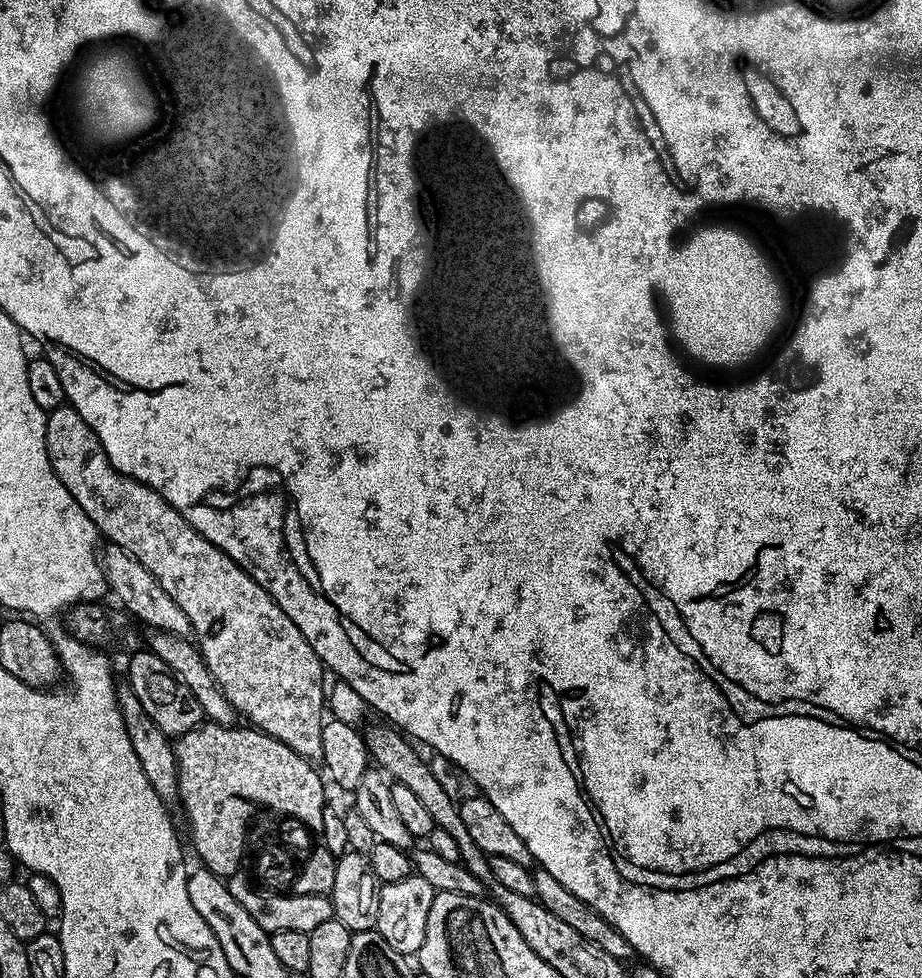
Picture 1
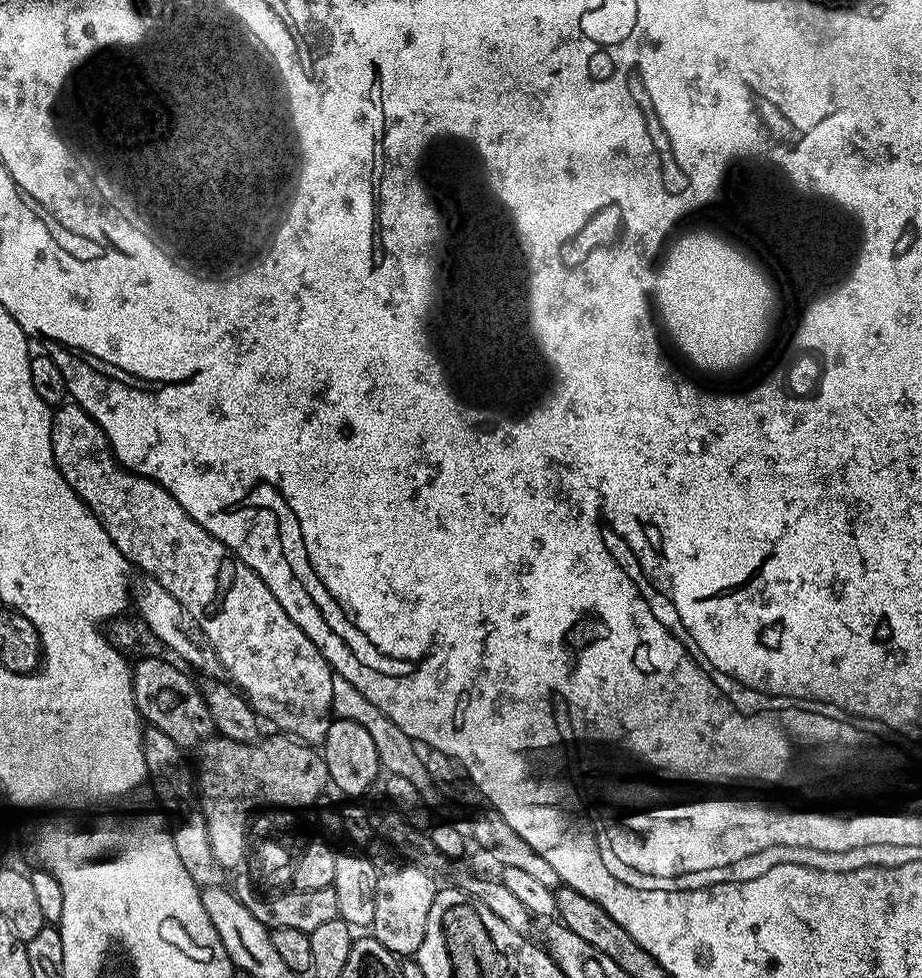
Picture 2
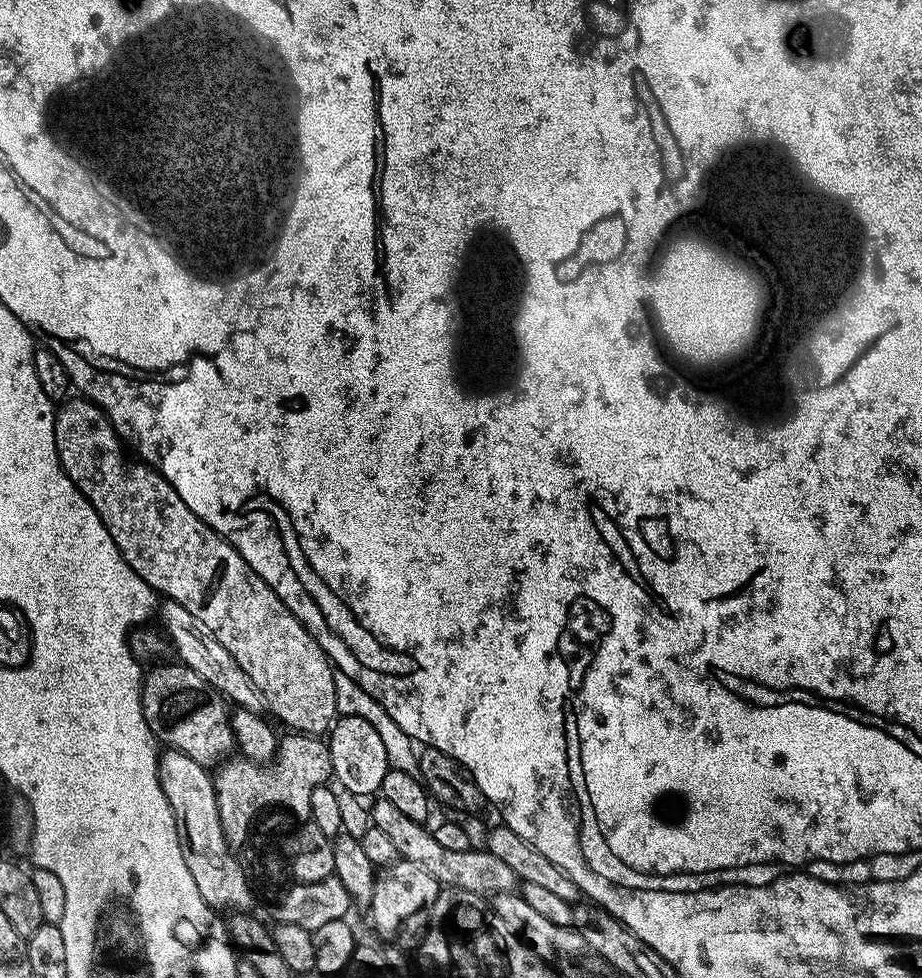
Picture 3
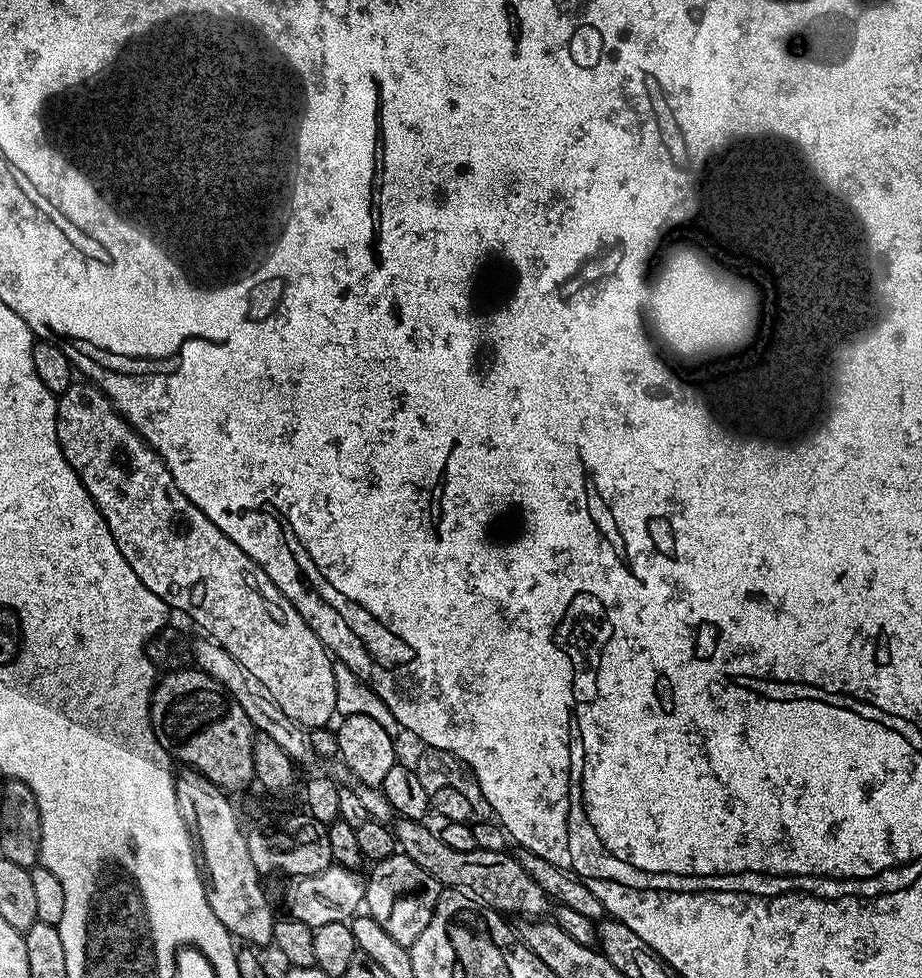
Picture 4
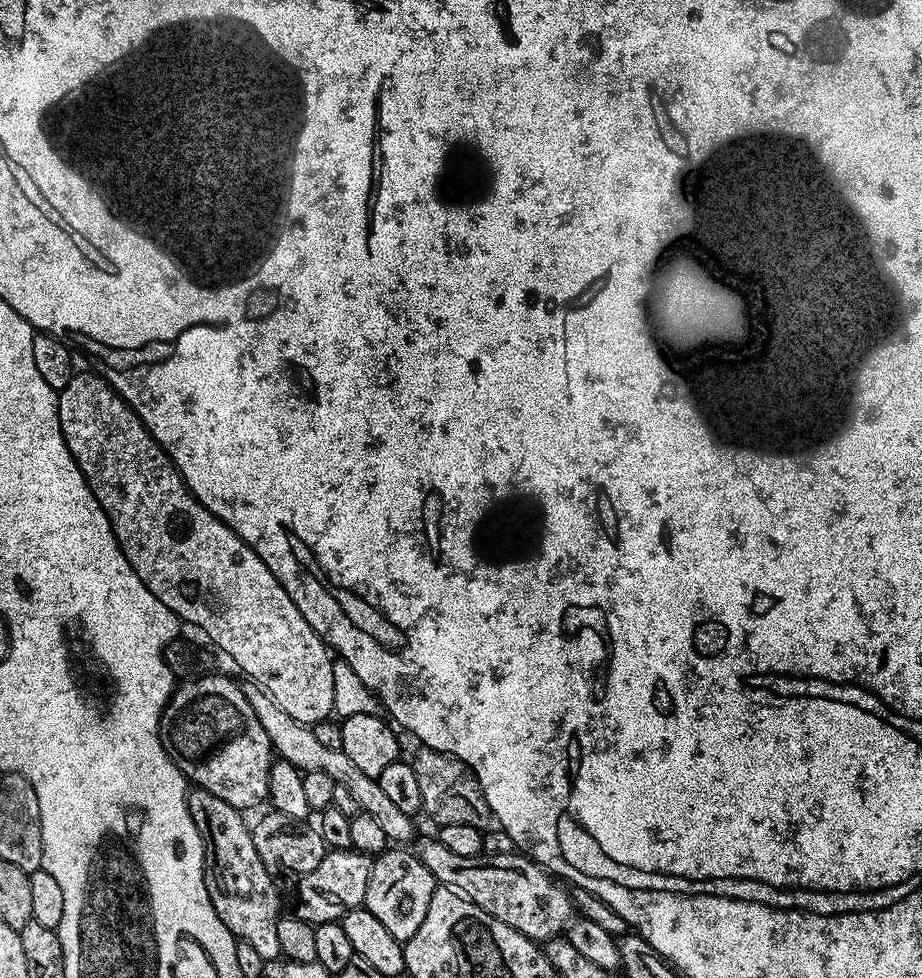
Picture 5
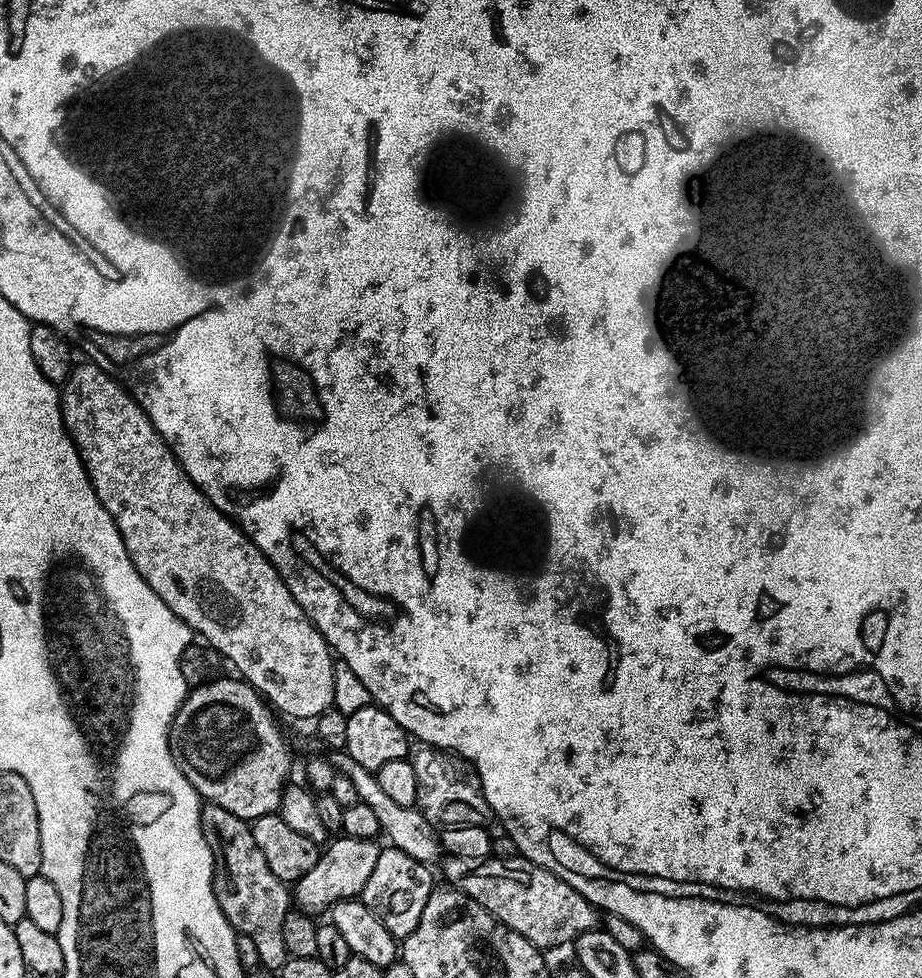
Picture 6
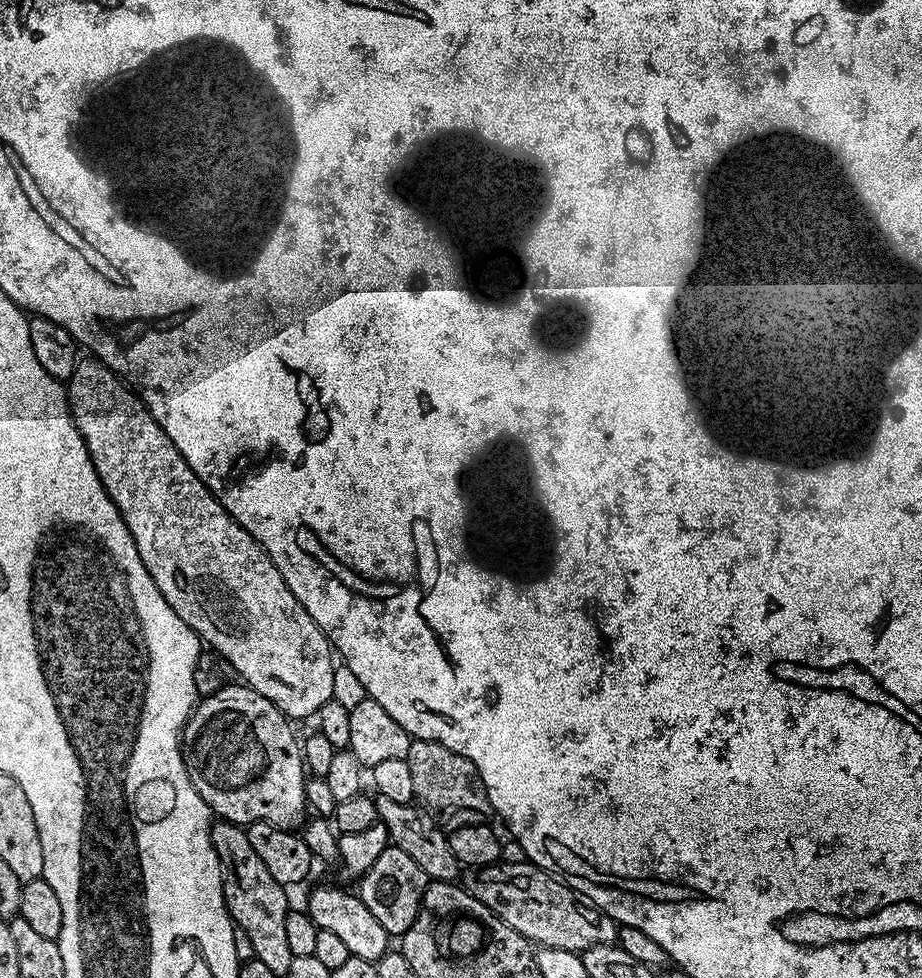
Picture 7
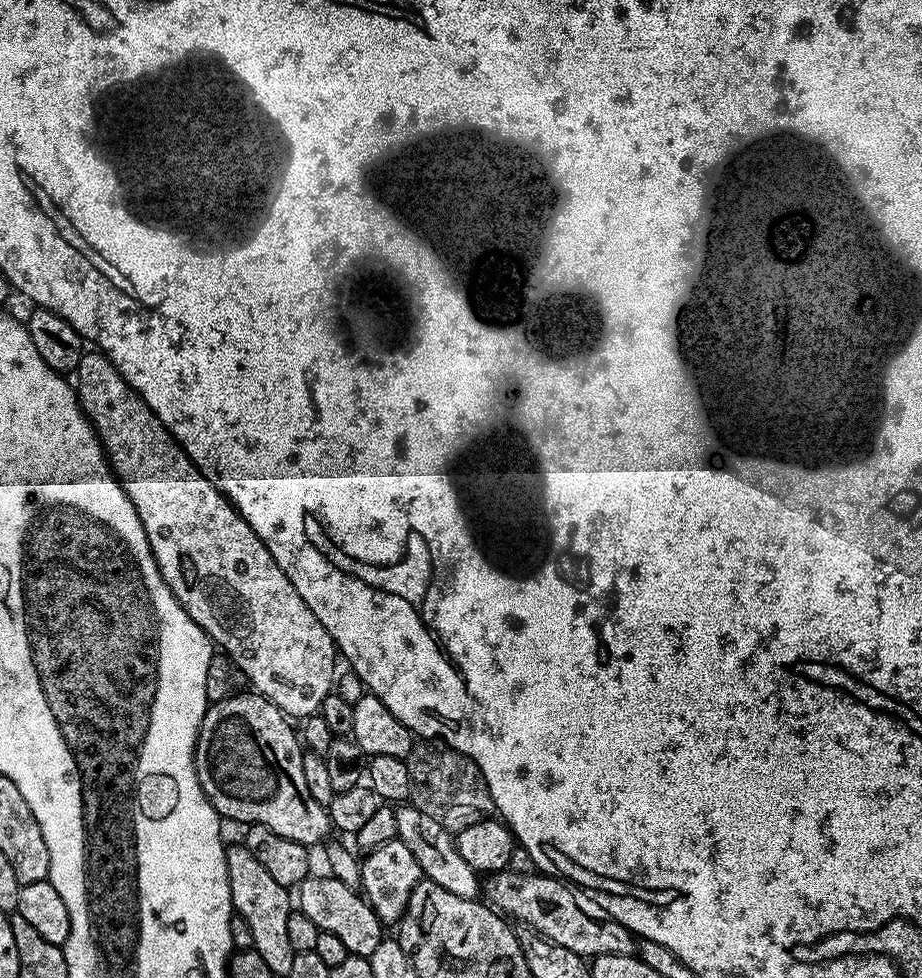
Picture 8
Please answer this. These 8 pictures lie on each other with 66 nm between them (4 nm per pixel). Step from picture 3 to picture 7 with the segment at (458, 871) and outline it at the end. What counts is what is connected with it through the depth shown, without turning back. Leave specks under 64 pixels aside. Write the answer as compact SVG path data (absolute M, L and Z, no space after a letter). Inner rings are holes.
M497 862L475 869L466 887L482 906L489 908L506 926L518 930L533 945L582 954L599 944L616 944L618 925L595 904L531 862Z

